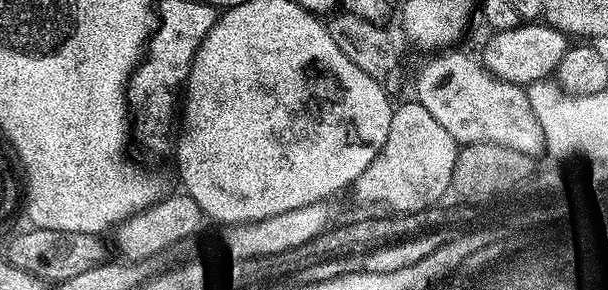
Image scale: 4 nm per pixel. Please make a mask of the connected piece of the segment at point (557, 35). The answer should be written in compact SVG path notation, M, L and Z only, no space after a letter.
M523 22L512 30L493 33L490 39L486 49L480 53L482 63L493 76L521 86L553 77L568 49L566 33L545 22Z

